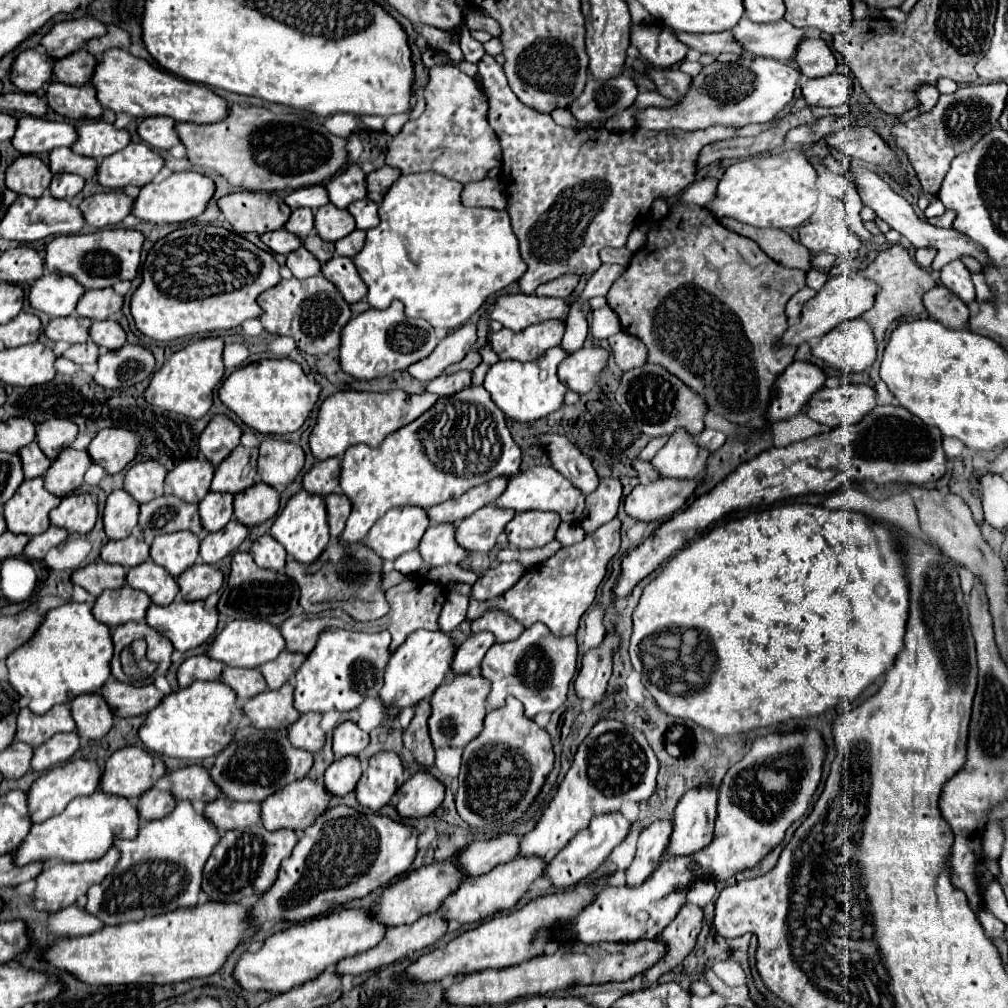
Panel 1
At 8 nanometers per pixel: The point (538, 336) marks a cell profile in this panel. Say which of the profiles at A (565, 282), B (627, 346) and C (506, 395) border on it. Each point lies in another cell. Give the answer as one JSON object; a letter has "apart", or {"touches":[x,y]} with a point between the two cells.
{"A":"apart","B":"apart","C":{"touches":[529,360]}}

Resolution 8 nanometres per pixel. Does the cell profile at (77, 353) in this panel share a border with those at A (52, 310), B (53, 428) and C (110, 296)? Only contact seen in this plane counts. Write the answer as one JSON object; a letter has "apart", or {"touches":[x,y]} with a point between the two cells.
{"A":"apart","B":"apart","C":"apart"}

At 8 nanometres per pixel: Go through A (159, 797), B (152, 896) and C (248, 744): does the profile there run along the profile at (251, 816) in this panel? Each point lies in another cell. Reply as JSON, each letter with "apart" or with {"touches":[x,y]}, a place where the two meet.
{"A":"apart","B":{"touches":[210,822]},"C":{"touches":[239,801]}}

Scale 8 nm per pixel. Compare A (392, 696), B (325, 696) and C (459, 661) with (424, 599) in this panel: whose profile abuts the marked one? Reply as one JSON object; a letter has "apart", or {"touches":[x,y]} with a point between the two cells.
{"A":{"touches":[412,633]},"B":{"touches":[375,631]},"C":"apart"}

